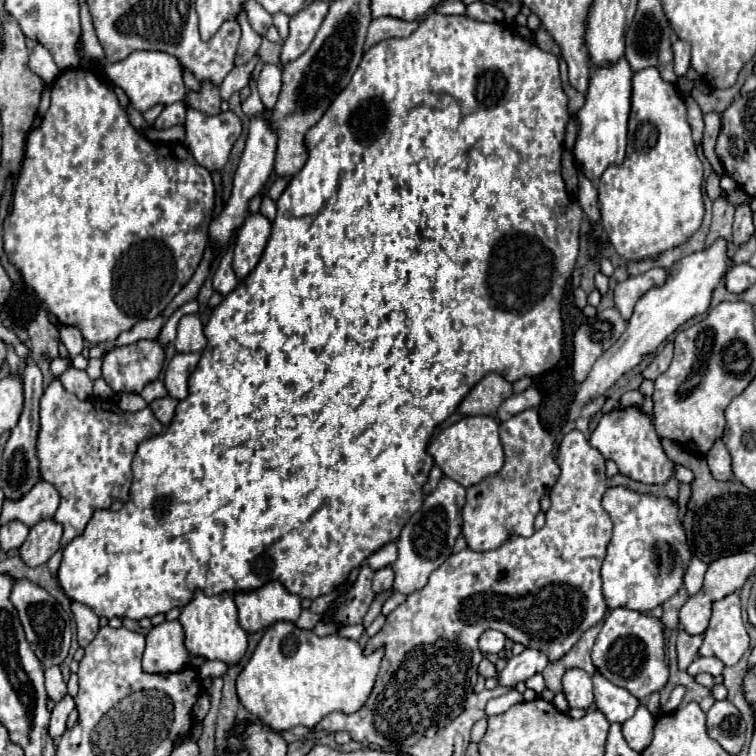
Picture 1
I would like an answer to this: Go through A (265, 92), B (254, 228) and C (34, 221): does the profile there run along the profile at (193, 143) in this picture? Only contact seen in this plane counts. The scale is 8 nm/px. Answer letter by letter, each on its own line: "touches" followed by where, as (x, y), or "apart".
A: apart
B: apart
C: touches (195, 159)

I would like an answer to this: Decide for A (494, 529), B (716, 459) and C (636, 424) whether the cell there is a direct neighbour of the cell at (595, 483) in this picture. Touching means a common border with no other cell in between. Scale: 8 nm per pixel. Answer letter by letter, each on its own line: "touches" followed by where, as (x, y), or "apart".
A: touches (501, 543)
B: apart
C: touches (596, 449)

